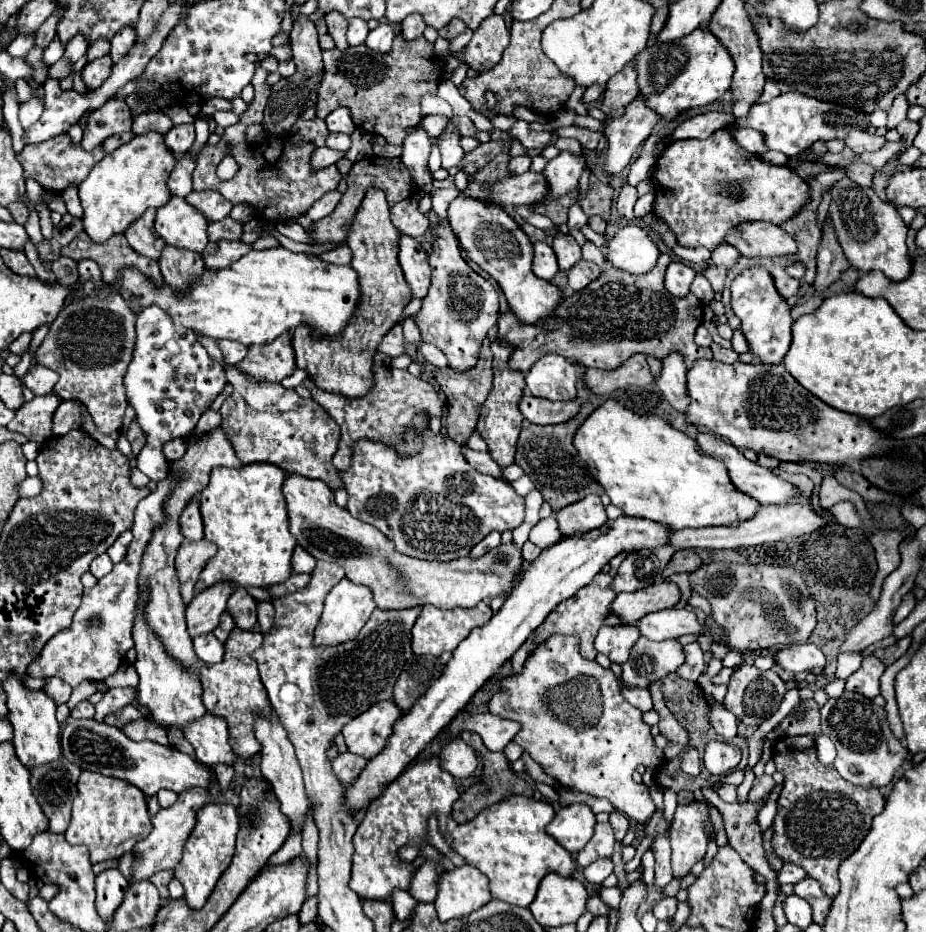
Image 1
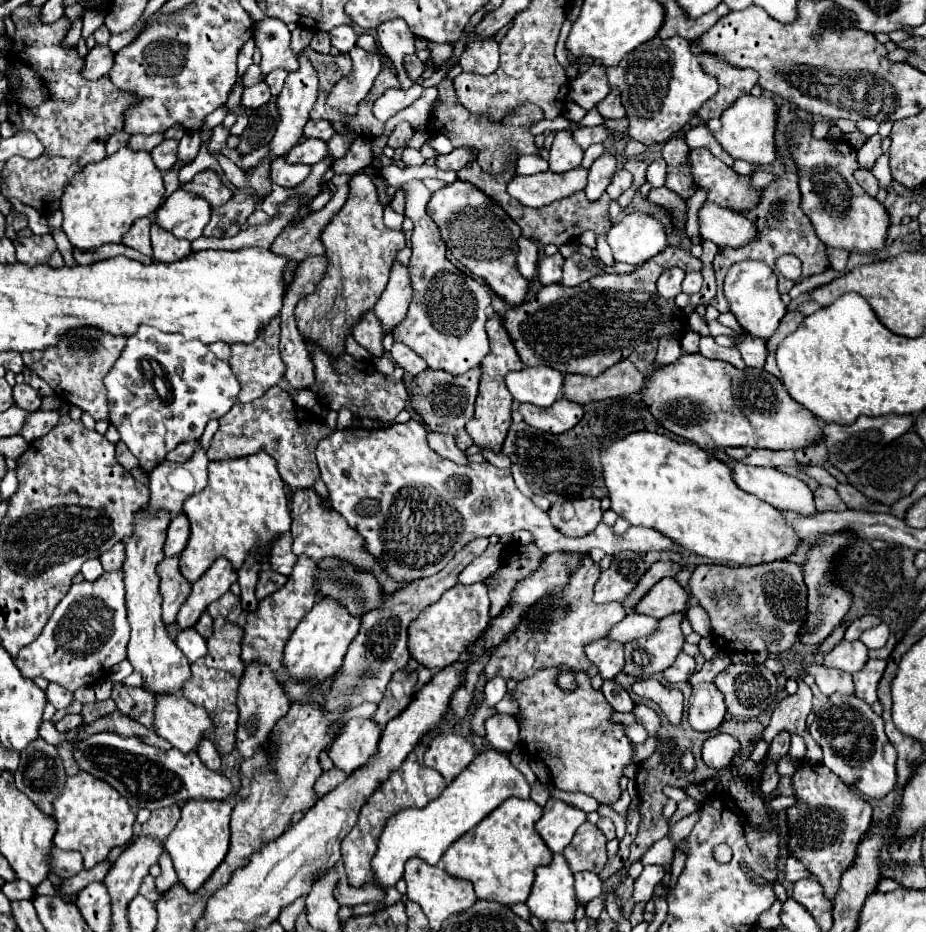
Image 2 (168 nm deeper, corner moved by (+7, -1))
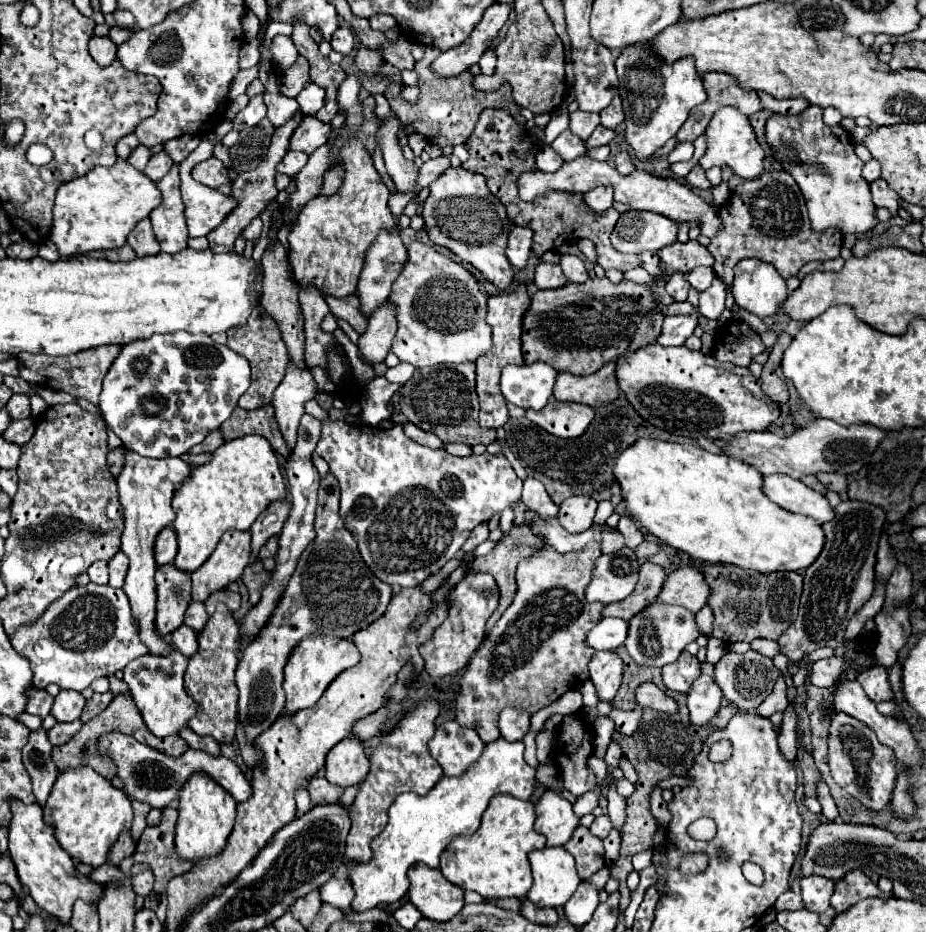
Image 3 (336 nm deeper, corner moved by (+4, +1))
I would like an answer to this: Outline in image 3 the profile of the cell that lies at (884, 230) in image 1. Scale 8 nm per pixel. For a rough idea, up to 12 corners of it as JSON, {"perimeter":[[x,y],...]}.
{"perimeter":[[823,108],[773,114],[767,142],[813,232],[877,224],[851,134]]}

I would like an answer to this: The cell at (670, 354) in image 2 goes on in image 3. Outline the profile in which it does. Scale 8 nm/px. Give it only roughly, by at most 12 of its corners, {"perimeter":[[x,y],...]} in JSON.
{"perimeter":[[665,316],[661,346],[683,346],[697,326],[689,316]]}

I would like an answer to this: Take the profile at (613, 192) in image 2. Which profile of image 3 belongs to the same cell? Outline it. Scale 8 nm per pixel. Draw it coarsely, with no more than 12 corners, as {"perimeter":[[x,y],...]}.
{"perimeter":[[625,150],[613,158],[615,170],[623,176],[635,172],[629,152]]}

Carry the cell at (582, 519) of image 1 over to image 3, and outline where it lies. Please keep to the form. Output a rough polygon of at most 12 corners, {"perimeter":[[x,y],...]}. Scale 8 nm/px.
{"perimeter":[[571,496],[557,518],[567,532],[579,534],[593,524],[597,500]]}

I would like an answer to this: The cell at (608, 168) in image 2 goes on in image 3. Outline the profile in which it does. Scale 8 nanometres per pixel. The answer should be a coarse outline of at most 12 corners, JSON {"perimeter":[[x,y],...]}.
{"perimeter":[[599,186],[585,194],[591,210],[603,212],[613,204],[613,188]]}

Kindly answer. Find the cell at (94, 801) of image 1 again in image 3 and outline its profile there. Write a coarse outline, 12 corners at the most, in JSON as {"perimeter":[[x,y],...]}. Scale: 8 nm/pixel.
{"perimeter":[[69,768],[43,808],[71,858],[99,868],[133,808],[93,768]]}

